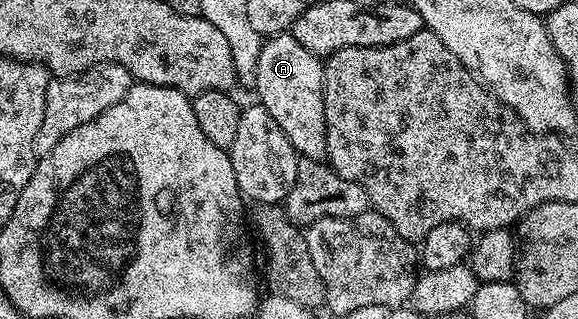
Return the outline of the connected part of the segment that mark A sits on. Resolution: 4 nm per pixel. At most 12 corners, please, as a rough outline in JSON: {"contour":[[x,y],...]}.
{"contour":[[262,43],[257,101],[301,157],[326,157],[323,59]]}

